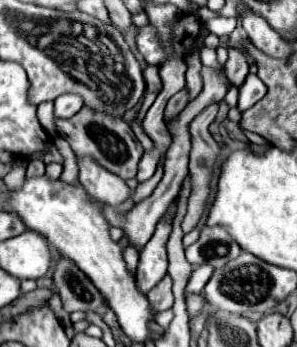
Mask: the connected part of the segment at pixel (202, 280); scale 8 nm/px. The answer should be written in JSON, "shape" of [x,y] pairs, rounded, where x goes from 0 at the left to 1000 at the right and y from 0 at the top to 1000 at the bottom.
{"shape":[[[704,764],[657,769],[657,781],[650,781],[650,793],[643,793],[643,804],[636,804],[630,827],[623,827],[623,862],[630,862],[630,850],[677,844],[677,839],[684,839],[684,827],[690,827],[690,816],[704,810],[710,787],[717,787],[717,769],[704,769]]]}

